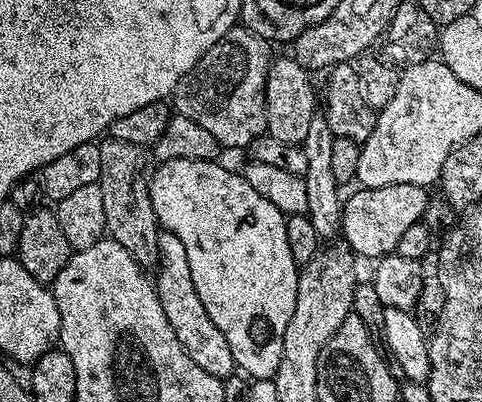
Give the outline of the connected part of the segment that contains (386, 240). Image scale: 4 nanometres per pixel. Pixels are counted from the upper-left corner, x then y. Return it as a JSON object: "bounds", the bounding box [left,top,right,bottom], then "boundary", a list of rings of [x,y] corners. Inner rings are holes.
{"bounds":[341,184,429,260],"boundary":[[[392,184],[390,187],[358,188],[342,204],[341,228],[344,242],[360,258],[378,260],[394,254],[400,236],[412,223],[422,220],[429,200],[428,190],[417,184]]]}

